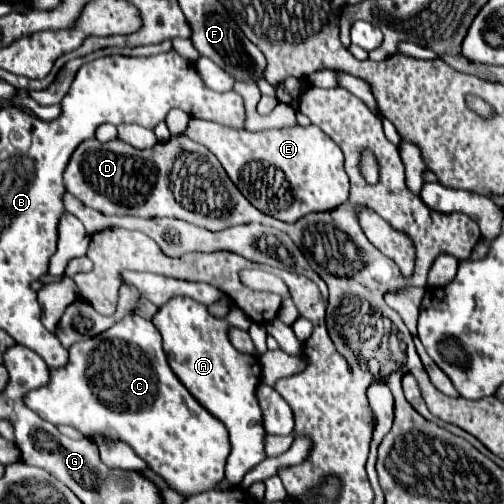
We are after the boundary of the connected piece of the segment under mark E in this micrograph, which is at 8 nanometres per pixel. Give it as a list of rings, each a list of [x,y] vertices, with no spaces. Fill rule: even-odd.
[[[190,119],[184,135],[208,147],[218,157],[240,193],[246,195],[256,209],[270,217],[294,223],[312,211],[328,211],[348,199],[350,185],[344,171],[344,153],[316,125],[294,125],[252,133],[230,129],[212,121]]]

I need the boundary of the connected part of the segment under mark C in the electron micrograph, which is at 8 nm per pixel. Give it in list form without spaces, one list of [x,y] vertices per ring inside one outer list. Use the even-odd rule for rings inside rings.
[[[136,313],[126,315],[106,333],[100,333],[90,341],[80,341],[78,345],[72,345],[66,369],[52,369],[50,383],[26,393],[24,405],[54,425],[70,425],[80,429],[86,437],[100,433],[126,441],[148,463],[152,471],[162,475],[170,487],[184,493],[186,497],[210,491],[220,479],[224,479],[224,467],[230,455],[226,427],[216,417],[212,417],[188,393],[188,389],[184,389],[184,385],[178,381],[166,361],[158,329],[152,325],[152,321]]]

